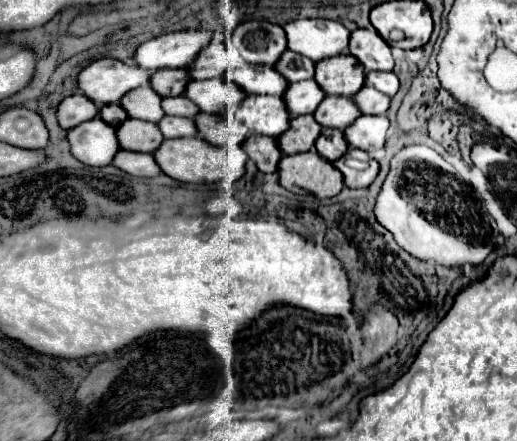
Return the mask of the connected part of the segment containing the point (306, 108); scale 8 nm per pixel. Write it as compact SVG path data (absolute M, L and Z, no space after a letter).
M302 80L294 82L286 90L286 106L290 106L294 116L312 114L324 98L324 90L316 84L316 80Z

